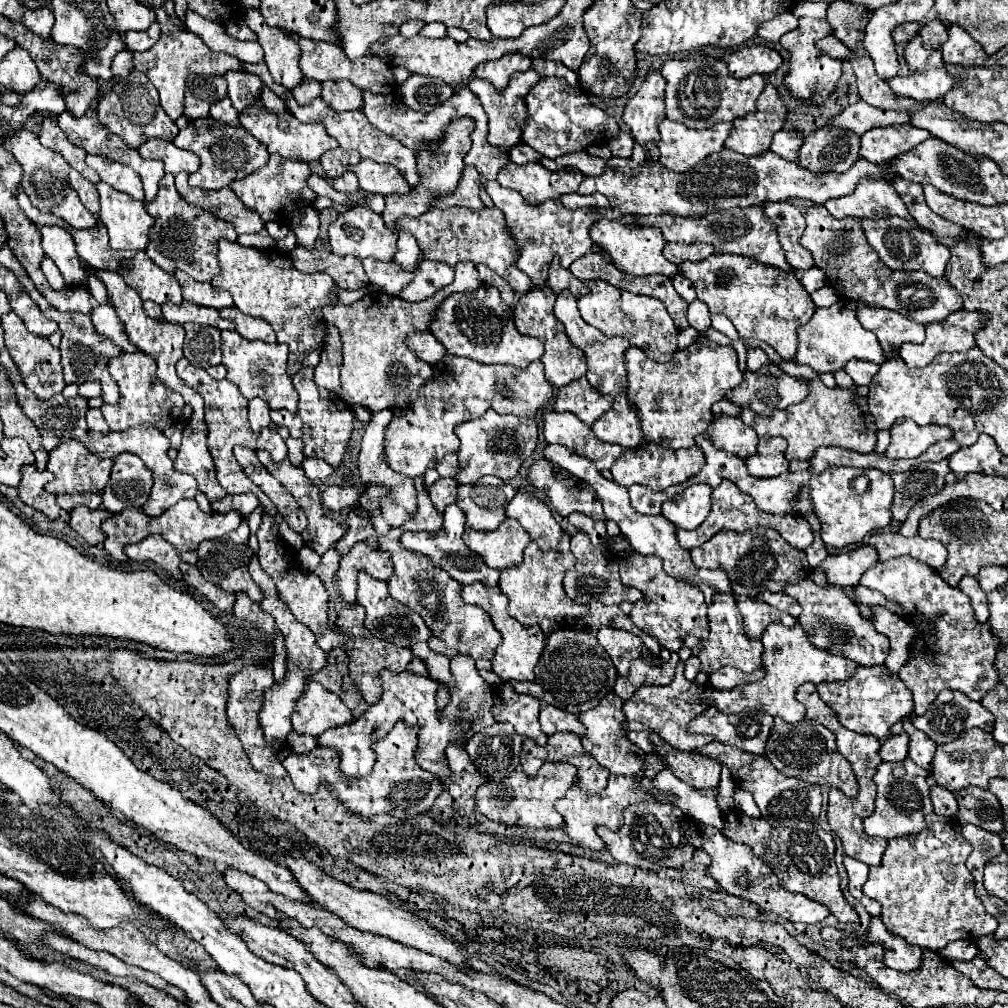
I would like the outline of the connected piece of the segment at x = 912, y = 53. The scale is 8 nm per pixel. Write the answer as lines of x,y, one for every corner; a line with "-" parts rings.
920,36
912,38
906,44
904,58
906,58
906,64
912,72
916,68
930,68
930,66
940,66
942,64
942,52
932,48
932,46
926,46

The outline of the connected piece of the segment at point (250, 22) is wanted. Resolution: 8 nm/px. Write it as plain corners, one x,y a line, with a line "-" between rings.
244,8
242,18
246,26
256,32
256,40
262,46
266,54
266,64
268,70
274,78
274,82
286,86
288,90
298,86
302,82
302,72
300,72
300,46
298,46
298,36
292,32
284,32
282,28
268,28
264,24
264,18
260,16
258,10

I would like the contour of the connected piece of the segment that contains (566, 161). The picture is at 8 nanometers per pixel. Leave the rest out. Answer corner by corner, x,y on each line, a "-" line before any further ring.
576,152
576,154
568,154
568,156
561,156
556,160
548,160
548,158
542,158
540,164
552,172
556,170
562,170
562,168
578,168
584,176
598,176
602,170
604,170
604,164
606,160
604,158
596,158
596,156
590,156
586,152

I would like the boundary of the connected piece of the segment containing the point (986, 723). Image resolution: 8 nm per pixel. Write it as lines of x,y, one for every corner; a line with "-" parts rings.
944,690
930,704
930,708
926,710
926,714
916,716
912,724
918,730
922,730
928,738
932,738
936,744
946,744
946,742
954,742
960,736
964,736
964,732
968,732
970,728
984,728
986,732
992,732
992,728
994,728
994,716
980,702
970,700
966,694

